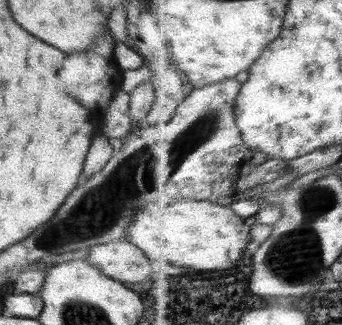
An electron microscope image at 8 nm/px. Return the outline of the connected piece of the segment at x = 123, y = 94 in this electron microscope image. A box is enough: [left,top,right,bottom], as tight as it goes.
[102,89,135,140]

